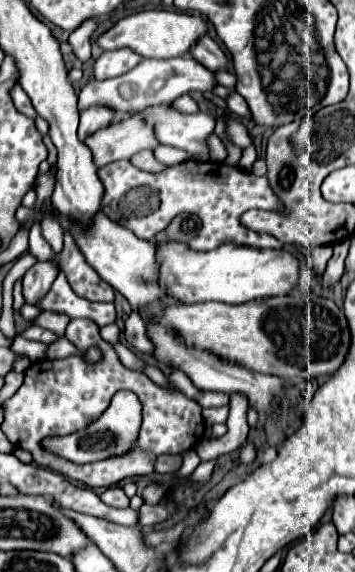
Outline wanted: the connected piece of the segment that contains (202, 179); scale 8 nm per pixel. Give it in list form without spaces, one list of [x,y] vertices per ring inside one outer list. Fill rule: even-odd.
[[[116,161],[98,169],[98,177],[104,185],[102,211],[112,221],[136,233],[140,239],[154,239],[156,233],[168,227],[168,223],[178,213],[196,213],[202,219],[202,229],[194,243],[189,244],[196,251],[210,251],[220,247],[222,243],[236,243],[248,247],[264,247],[264,249],[280,249],[282,243],[272,235],[262,235],[250,231],[240,223],[240,215],[250,209],[282,209],[272,195],[266,177],[256,177],[252,173],[242,171],[240,167],[230,167],[226,163],[214,163],[212,175],[182,175],[182,173],[146,173],[136,169],[130,161]],[[214,173],[222,173],[222,177],[212,177]]]

